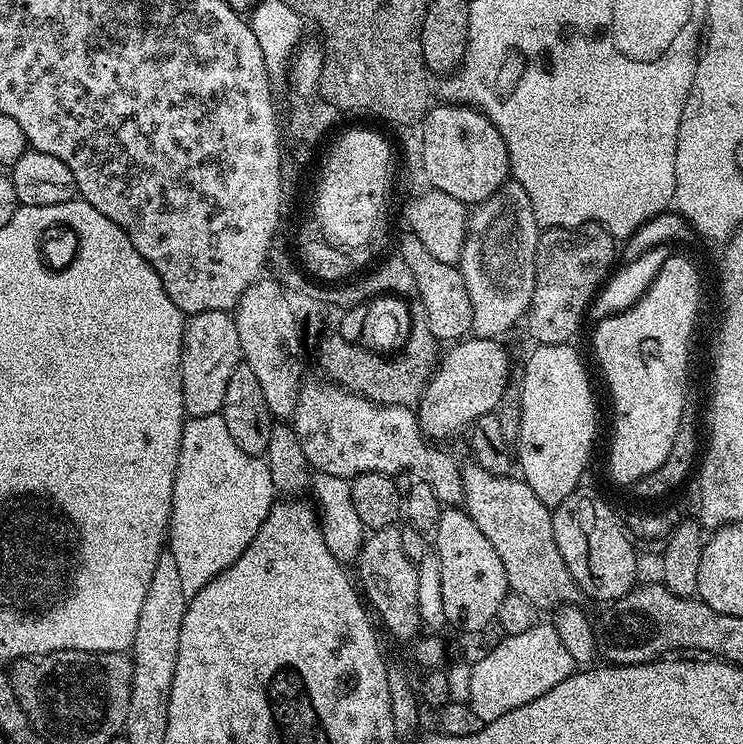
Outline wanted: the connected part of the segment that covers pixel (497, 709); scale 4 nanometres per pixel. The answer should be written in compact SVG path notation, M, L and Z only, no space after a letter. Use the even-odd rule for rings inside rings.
M551 623L535 624L522 634L505 636L500 644L484 652L485 656L473 663L470 674L470 698L467 704L485 722L502 718L502 714L510 714L510 710L518 710L518 706L526 706L526 702L534 702L534 698L542 698L546 690L554 690L558 682L577 671L578 665L570 658L570 650L558 638L558 630Z

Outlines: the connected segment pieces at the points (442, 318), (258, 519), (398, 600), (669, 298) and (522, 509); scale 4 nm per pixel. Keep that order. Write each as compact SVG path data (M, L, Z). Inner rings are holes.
M405 231L403 235L398 255L404 259L406 266L410 266L410 270L414 273L418 297L426 304L426 311L429 314L430 330L440 342L465 339L472 332L472 307L470 306L470 294L466 290L466 282L462 278L459 267L434 258L434 254L426 250L418 234Z
M220 412L185 419L166 548L177 562L182 589L188 598L196 596L219 572L238 562L277 500L267 459L246 454L234 442Z
M393 526L391 528L377 528L369 531L364 538L364 544L361 546L360 555L358 557L358 565L360 564L360 580L358 576L358 584L362 589L363 595L366 597L367 603L374 609L375 615L380 615L379 623L388 627L388 632L392 636L397 636L400 640L411 641L413 638L419 637L422 632L422 623L418 610L418 574L416 573L417 565L406 556L402 550L402 534L400 528Z
M669 255L667 262L658 270L658 278L650 282L646 294L632 306L607 316L605 320L595 325L596 333L592 336L592 348L596 351L596 360L604 371L604 380L608 383L608 392L612 395L612 441L608 444L608 472L620 484L634 486L646 474L654 474L662 462L666 462L666 454L670 454L670 446L674 446L674 434L678 434L678 426L682 422L682 414L685 408L689 407L688 400L688 347L692 344L692 331L696 328L696 315L700 312L700 272L692 260L684 256Z
M475 462L469 463L469 468L465 467L462 475L466 511L478 530L486 534L490 546L498 550L498 558L502 558L502 566L508 575L509 589L522 594L522 598L530 598L530 602L541 610L576 604L582 593L570 570L566 570L562 554L558 554L552 525L553 509L541 502L523 478L515 475L495 476L482 470Z

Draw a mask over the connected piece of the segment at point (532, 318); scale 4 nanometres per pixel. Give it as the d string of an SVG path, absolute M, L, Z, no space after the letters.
M601 224L541 231L536 251L534 298L526 317L528 332L537 345L566 344L573 339L571 336L579 330L584 316L586 320L593 296L613 271L616 254L618 258L617 241Z

